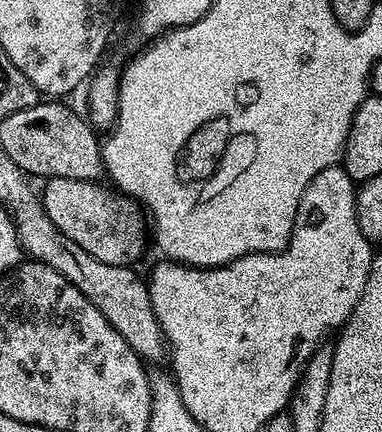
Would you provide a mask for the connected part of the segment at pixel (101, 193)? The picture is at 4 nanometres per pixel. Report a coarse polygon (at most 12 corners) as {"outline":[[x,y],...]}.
{"outline":[[48,179],[43,208],[105,265],[149,243],[144,208],[118,190]]}

